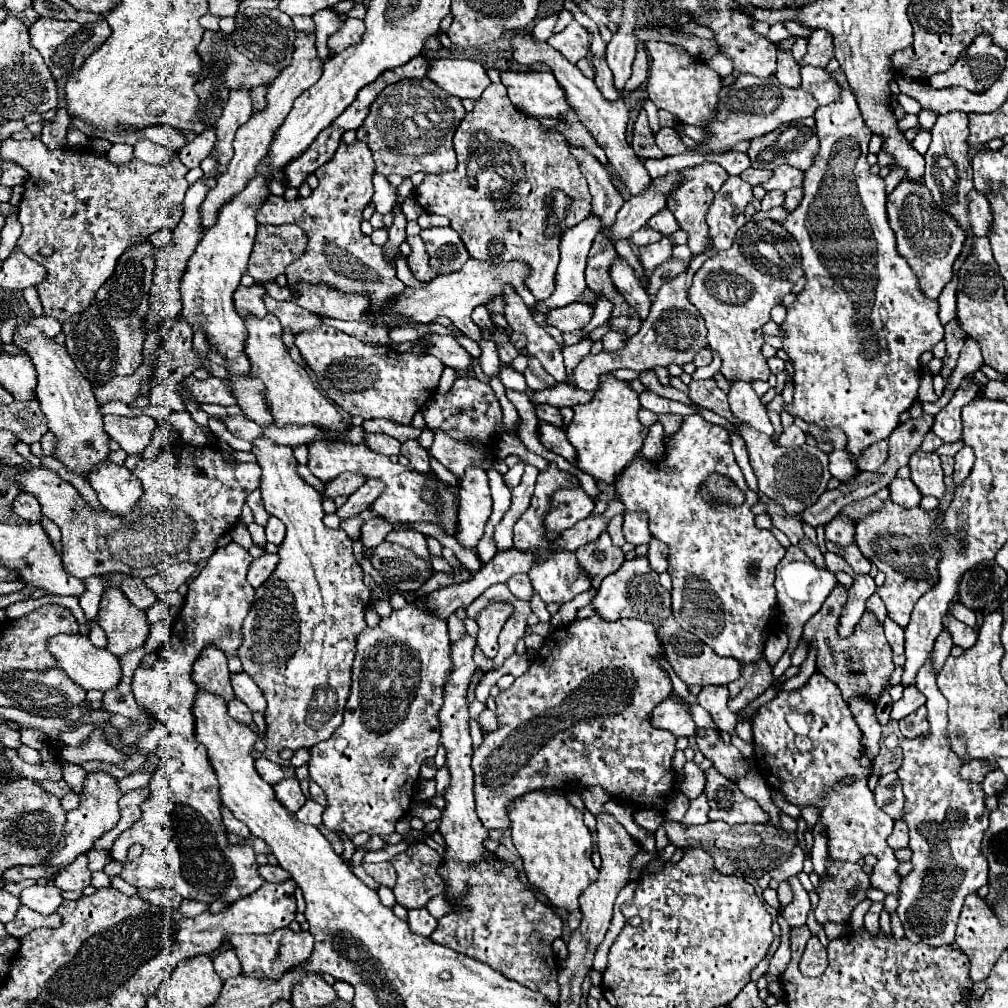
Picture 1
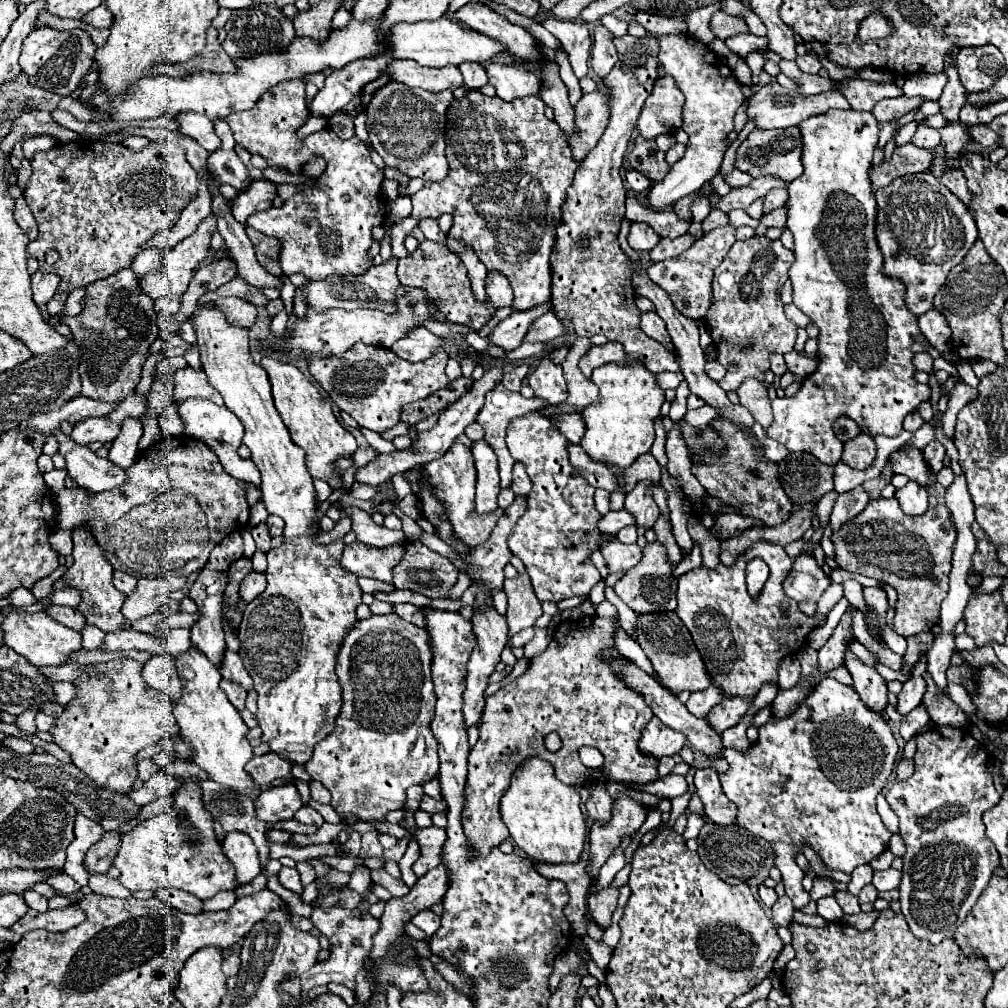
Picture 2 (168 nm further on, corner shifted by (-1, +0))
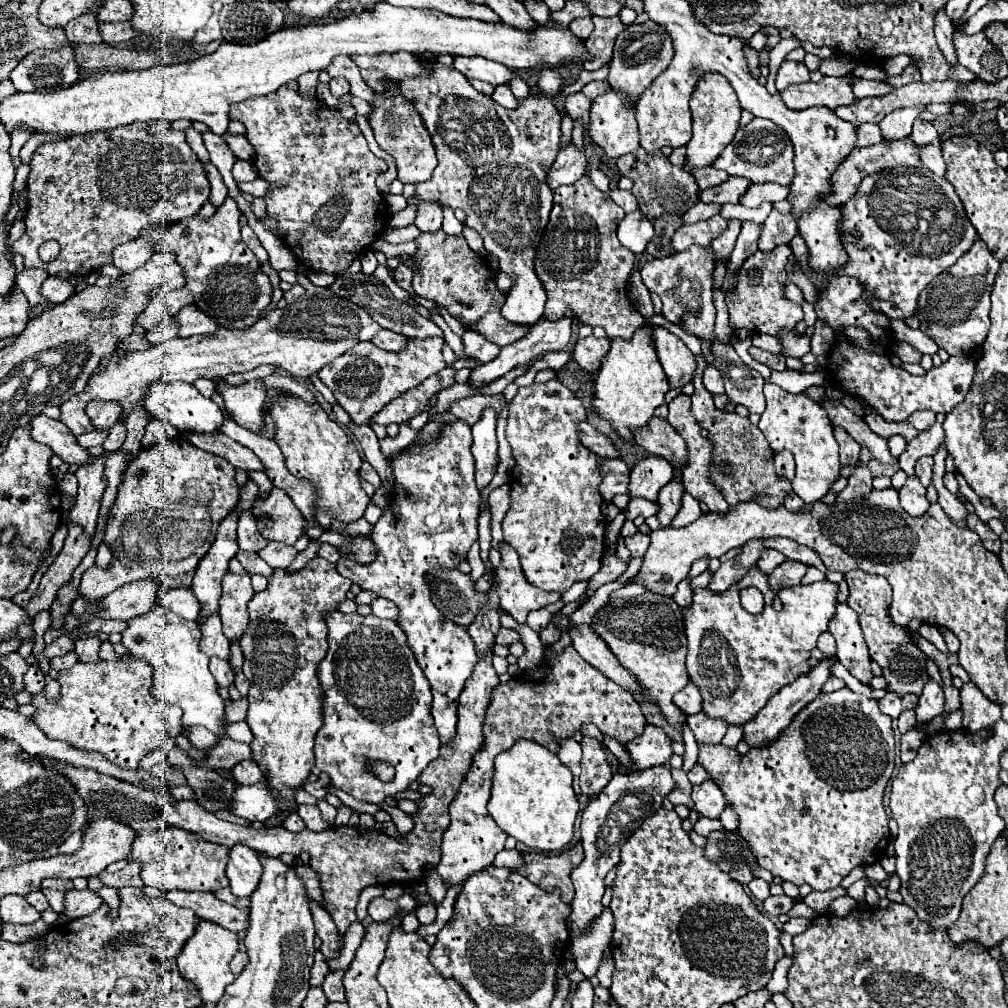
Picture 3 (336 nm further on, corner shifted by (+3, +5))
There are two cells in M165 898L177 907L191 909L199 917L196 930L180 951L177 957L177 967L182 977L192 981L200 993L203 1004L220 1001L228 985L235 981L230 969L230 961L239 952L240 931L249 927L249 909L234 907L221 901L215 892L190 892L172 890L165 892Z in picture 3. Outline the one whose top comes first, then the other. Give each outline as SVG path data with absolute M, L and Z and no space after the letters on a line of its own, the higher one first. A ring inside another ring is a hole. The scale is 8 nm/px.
M172 890L165 898L177 907L191 909L197 917L207 919L221 927L240 933L249 927L249 909L234 907L221 901L215 892L190 892Z
M198 919L196 930L180 951L177 957L177 967L182 977L192 981L200 993L203 1004L220 1001L228 985L235 981L230 969L230 961L239 952L238 933L230 931L207 919Z

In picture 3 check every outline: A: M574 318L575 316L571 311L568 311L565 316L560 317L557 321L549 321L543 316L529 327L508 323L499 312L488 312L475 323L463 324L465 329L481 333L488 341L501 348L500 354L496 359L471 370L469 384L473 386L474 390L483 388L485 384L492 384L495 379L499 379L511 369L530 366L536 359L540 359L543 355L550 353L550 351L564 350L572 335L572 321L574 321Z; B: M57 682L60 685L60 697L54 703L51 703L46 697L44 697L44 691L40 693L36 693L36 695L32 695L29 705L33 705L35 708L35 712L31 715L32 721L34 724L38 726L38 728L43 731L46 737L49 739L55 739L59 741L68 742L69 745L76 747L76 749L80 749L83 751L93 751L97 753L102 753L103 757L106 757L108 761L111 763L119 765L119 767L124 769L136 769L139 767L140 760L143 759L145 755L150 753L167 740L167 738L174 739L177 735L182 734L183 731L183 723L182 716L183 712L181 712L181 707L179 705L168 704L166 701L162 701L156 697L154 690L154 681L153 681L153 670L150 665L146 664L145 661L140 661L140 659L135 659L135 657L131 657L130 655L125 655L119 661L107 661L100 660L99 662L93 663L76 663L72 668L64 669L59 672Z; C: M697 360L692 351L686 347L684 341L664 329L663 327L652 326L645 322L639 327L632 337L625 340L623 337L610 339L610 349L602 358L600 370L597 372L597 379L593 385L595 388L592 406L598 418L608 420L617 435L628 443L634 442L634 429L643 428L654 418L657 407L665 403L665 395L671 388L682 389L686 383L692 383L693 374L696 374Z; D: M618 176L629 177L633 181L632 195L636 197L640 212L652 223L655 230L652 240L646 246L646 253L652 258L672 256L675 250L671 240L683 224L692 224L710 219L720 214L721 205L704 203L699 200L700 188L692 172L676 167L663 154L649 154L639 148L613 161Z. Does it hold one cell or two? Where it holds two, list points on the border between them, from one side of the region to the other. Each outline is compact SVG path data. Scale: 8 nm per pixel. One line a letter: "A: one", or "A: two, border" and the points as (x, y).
A: two, border (530, 327), (520, 338), (501, 348)
B: one
C: two, border (653, 326), (652, 338), (655, 351), (670, 388)
D: two, border (698, 199), (680, 217), (683, 223)

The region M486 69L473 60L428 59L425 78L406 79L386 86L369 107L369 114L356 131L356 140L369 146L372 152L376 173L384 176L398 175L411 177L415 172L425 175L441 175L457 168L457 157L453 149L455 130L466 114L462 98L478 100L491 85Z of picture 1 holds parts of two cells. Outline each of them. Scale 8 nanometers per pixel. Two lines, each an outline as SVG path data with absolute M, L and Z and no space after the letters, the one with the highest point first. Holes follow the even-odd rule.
M428 59L426 78L444 93L460 99L478 100L491 85L486 69L473 60Z
M425 78L406 79L386 86L369 107L369 114L356 131L356 140L369 146L372 152L376 173L384 176L398 175L411 177L415 172L425 175L441 175L457 168L457 157L453 149L455 130L466 114L462 100L444 93L438 86Z

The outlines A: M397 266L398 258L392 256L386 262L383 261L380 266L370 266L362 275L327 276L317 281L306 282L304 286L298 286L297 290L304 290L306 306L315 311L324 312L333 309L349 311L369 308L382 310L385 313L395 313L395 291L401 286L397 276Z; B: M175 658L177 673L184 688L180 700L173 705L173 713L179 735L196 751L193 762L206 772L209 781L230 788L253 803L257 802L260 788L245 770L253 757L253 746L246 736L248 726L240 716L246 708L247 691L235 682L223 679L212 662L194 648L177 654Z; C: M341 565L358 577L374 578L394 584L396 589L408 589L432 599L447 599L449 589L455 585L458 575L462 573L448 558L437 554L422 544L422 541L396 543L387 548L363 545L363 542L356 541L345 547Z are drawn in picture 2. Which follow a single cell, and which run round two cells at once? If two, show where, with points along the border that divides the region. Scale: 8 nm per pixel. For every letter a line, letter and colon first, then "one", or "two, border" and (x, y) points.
A: one
B: two, border (222, 678), (218, 685), (220, 689), (240, 712)
C: two, border (404, 544), (402, 557), (392, 569), (393, 583)

